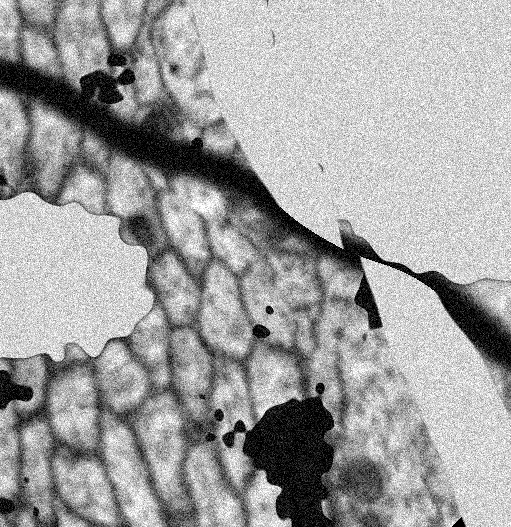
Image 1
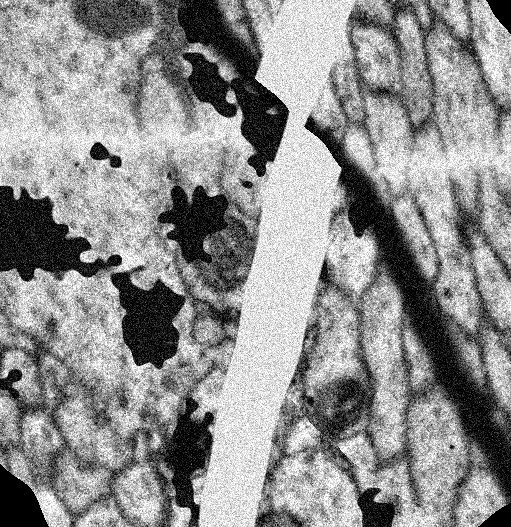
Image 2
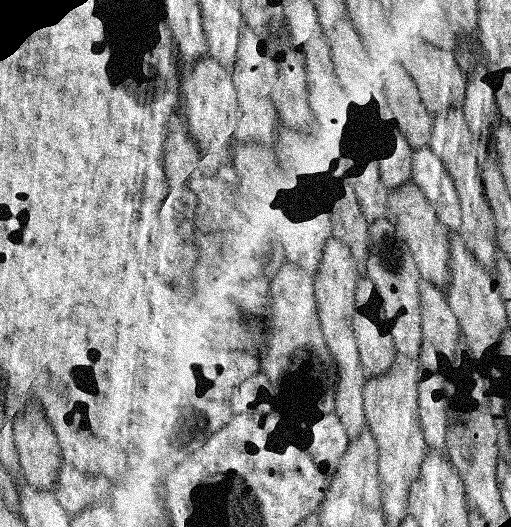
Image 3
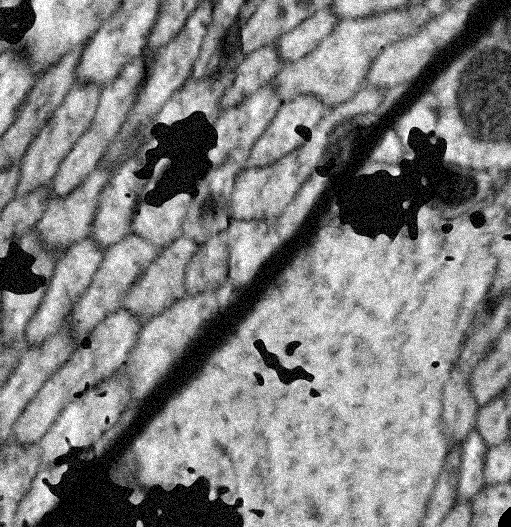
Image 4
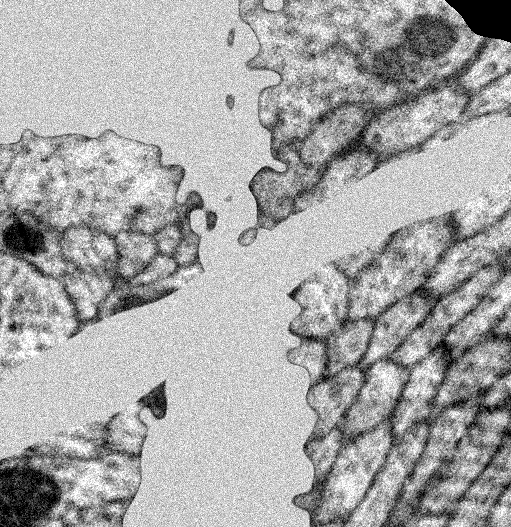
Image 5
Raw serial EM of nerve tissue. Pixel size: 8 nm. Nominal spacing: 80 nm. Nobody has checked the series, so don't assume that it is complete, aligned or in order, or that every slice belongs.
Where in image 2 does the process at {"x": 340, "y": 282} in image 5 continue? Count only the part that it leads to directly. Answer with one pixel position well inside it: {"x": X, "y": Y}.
{"x": 349, "y": 234}

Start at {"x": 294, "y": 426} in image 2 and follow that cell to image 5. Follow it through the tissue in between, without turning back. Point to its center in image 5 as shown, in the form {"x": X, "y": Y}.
{"x": 87, "y": 290}

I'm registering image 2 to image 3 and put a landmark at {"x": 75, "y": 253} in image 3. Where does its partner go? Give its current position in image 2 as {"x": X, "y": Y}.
{"x": 80, "y": 206}

